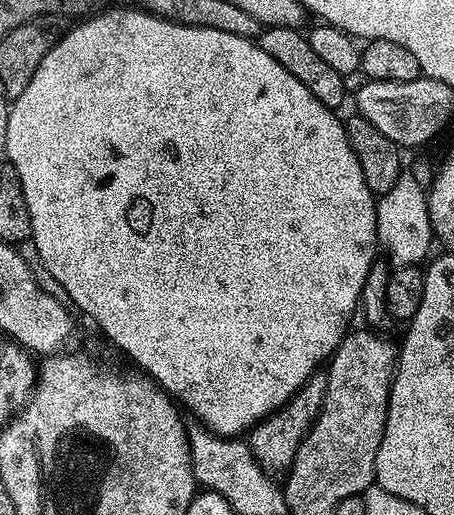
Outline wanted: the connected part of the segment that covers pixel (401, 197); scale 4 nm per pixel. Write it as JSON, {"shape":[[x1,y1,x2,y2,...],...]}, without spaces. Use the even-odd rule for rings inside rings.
{"shape":[[403,173,388,189,388,193,376,199,376,229,381,254,391,259,394,267,411,267,423,262,431,254,430,246,435,246,436,236,430,220,430,206,426,200,427,188,416,176],[423,258,423,259,422,259],[422,259,422,260,421,260]]}

